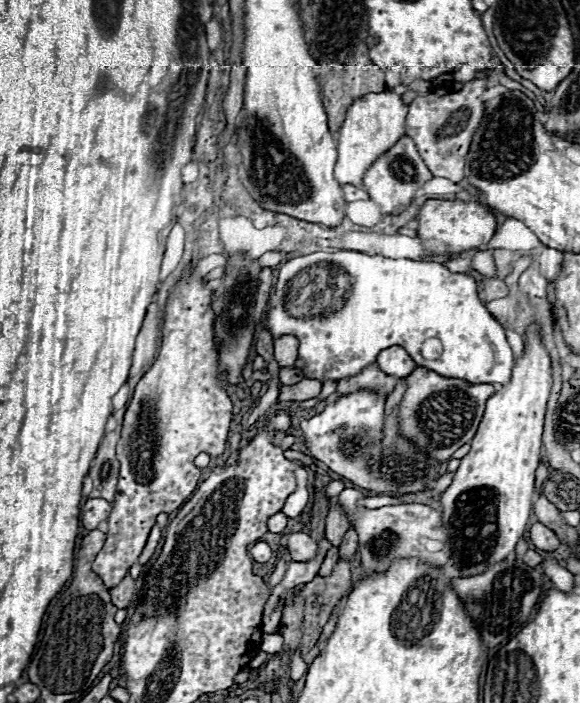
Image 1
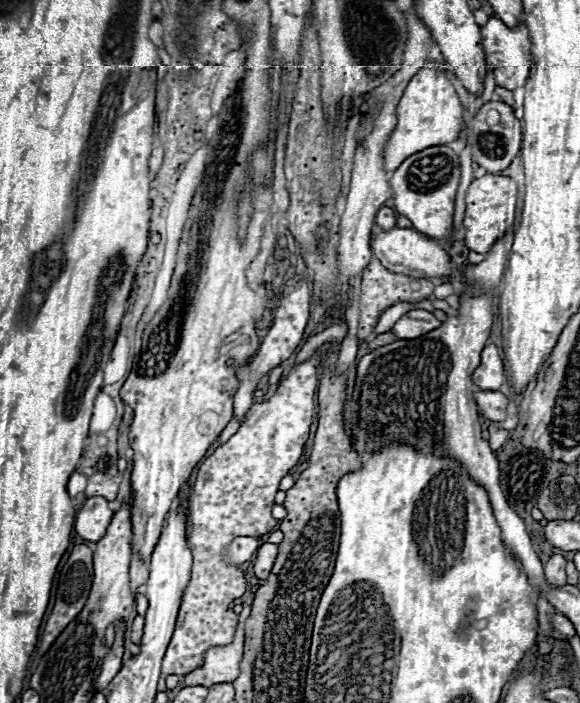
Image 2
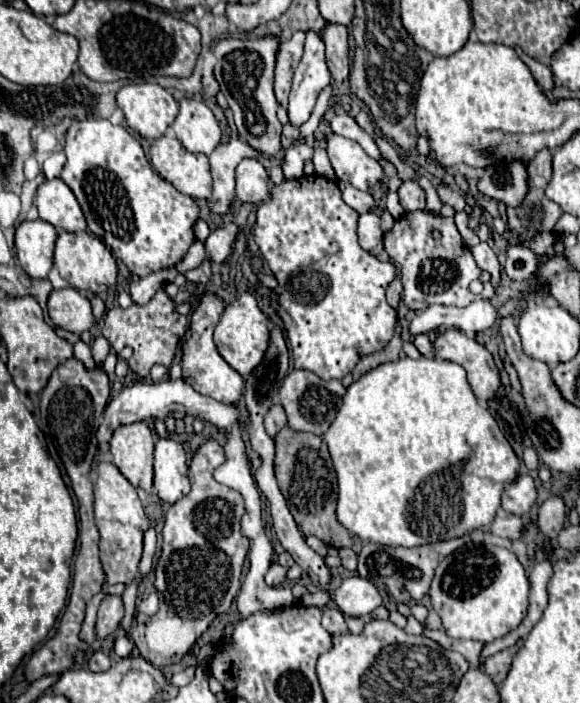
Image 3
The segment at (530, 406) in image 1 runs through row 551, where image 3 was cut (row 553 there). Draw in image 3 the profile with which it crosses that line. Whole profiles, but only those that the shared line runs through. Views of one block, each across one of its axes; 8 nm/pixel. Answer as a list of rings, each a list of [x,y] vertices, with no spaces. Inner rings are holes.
[[[468,542],[438,564],[428,594],[450,638],[492,642],[522,622],[528,592],[528,576],[512,550],[490,542]]]

